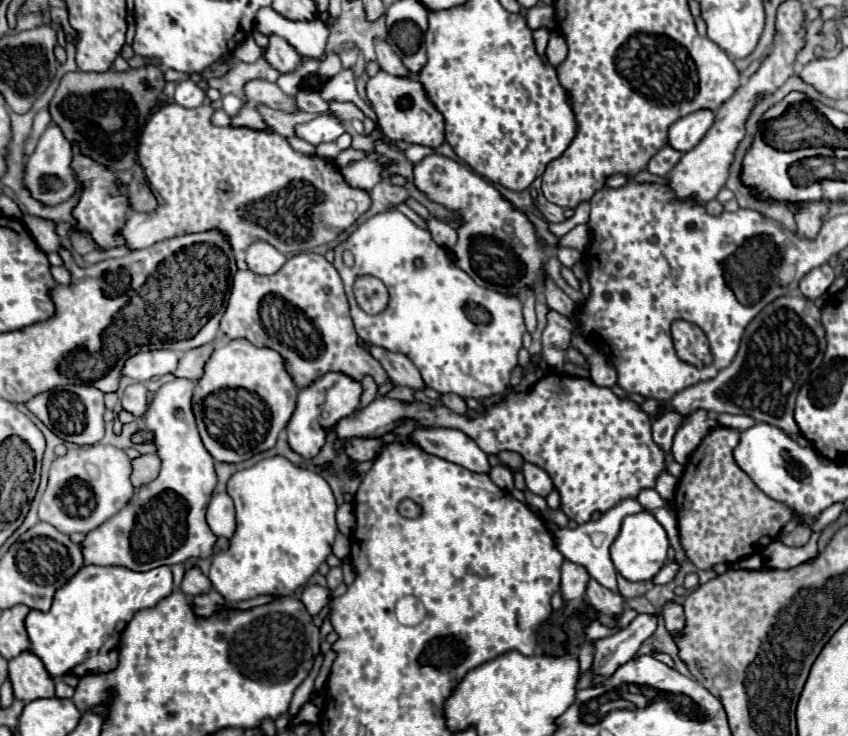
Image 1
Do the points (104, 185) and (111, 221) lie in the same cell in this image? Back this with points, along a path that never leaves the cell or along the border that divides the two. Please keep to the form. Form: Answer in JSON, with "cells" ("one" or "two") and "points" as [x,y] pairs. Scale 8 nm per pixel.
{"cells":"one","points":[[97,204]]}

